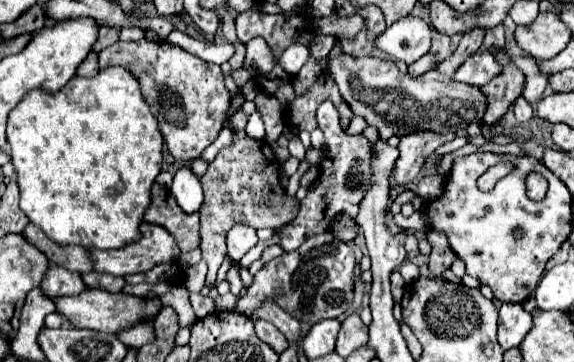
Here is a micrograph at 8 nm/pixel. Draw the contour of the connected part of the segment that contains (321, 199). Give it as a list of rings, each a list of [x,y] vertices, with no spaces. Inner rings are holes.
[[[324,102],[324,106],[318,108],[316,114],[318,128],[324,132],[326,138],[326,150],[320,162],[320,180],[318,186],[308,192],[308,196],[300,204],[300,214],[286,226],[280,228],[280,246],[284,252],[296,250],[306,238],[310,238],[316,232],[330,230],[330,224],[336,214],[346,212],[350,216],[356,216],[360,210],[360,202],[370,186],[372,176],[372,148],[366,136],[360,134],[360,138],[346,134],[340,126],[340,114],[332,102]]]

